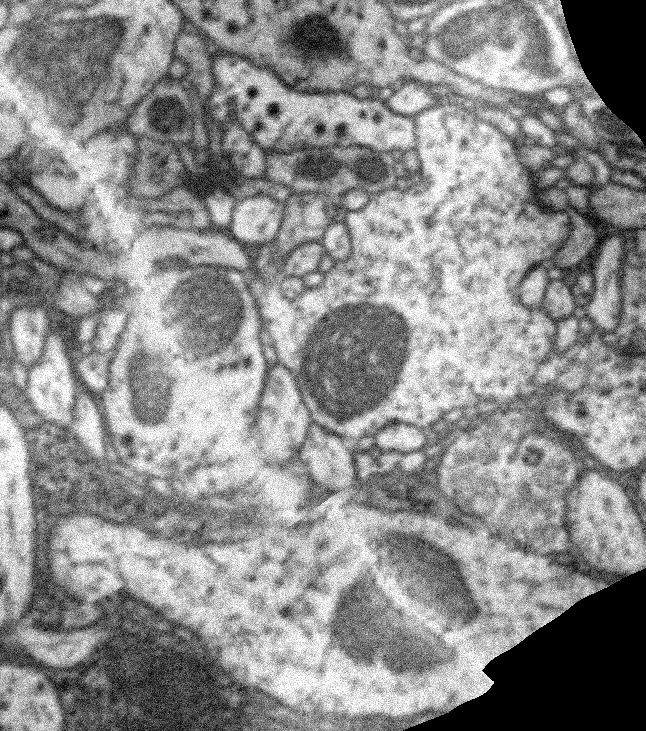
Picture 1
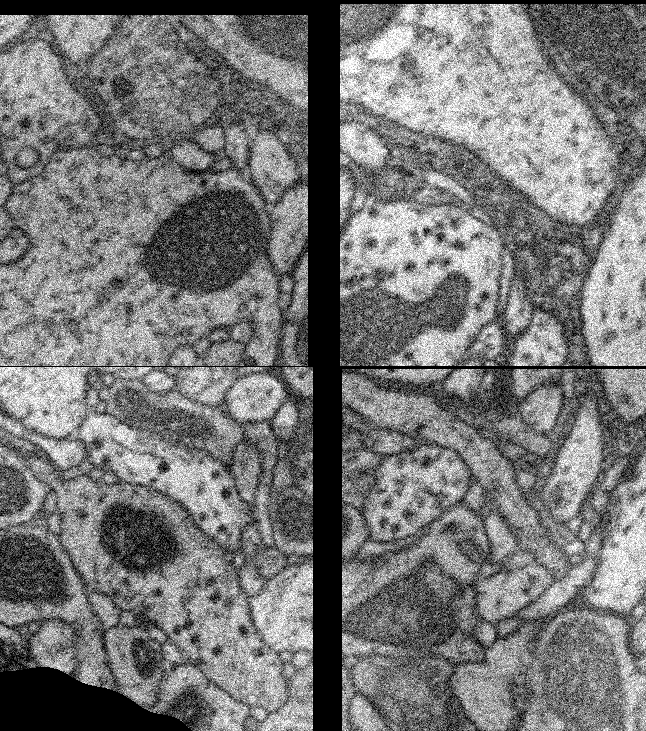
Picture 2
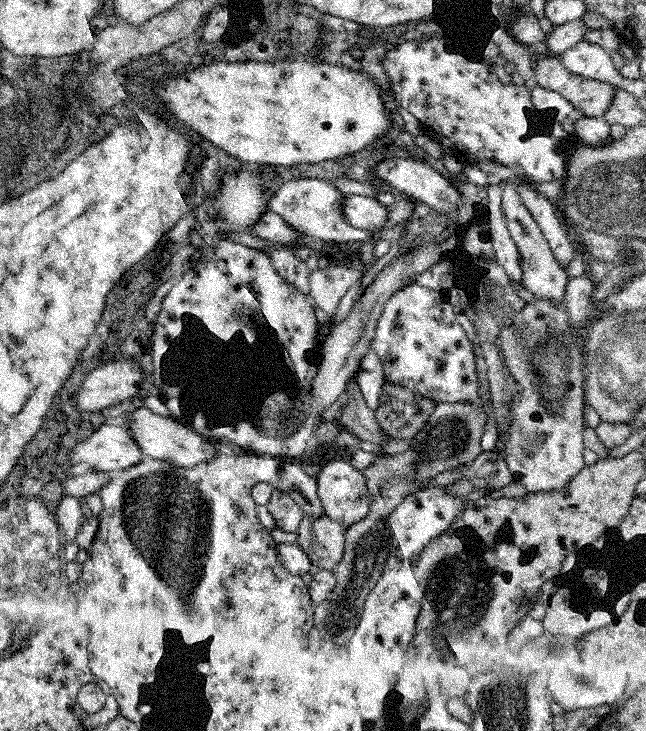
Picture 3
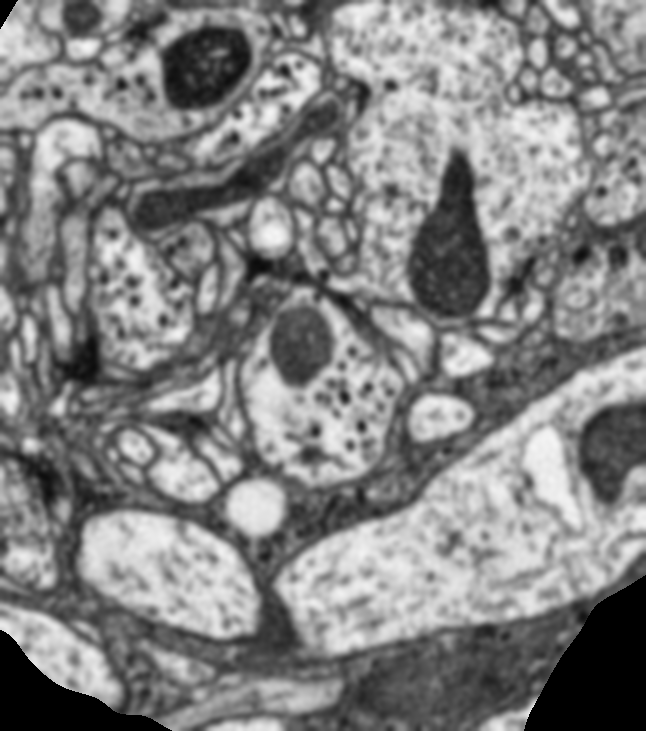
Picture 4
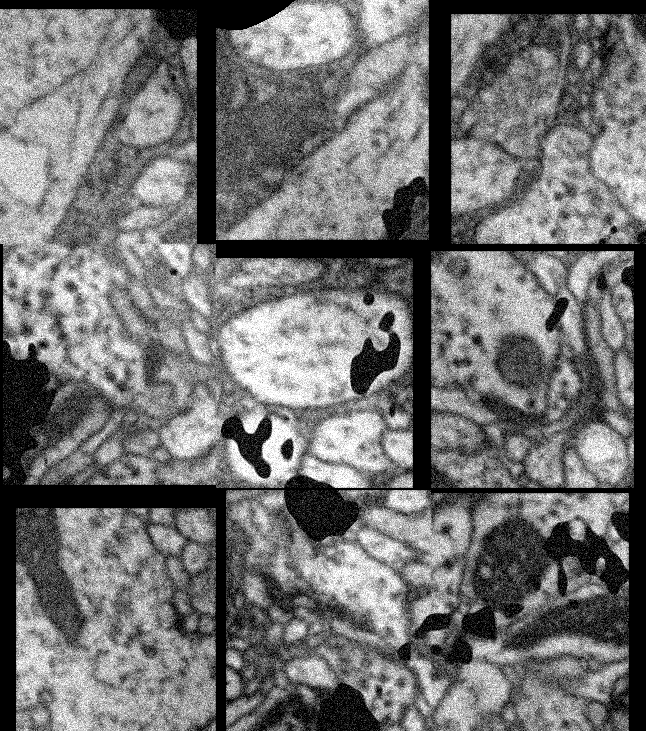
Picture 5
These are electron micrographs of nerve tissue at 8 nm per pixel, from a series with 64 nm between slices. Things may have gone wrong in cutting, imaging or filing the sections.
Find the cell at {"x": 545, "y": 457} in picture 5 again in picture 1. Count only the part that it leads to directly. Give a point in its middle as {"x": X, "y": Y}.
{"x": 304, "y": 258}

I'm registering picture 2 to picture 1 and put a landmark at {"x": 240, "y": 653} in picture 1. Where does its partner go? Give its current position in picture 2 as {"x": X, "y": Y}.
{"x": 503, "y": 20}

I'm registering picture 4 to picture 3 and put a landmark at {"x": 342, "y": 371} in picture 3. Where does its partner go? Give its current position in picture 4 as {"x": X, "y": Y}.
{"x": 225, "y": 313}

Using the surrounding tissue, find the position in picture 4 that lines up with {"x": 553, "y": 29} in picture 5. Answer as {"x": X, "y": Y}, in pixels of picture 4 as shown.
{"x": 538, "y": 345}

